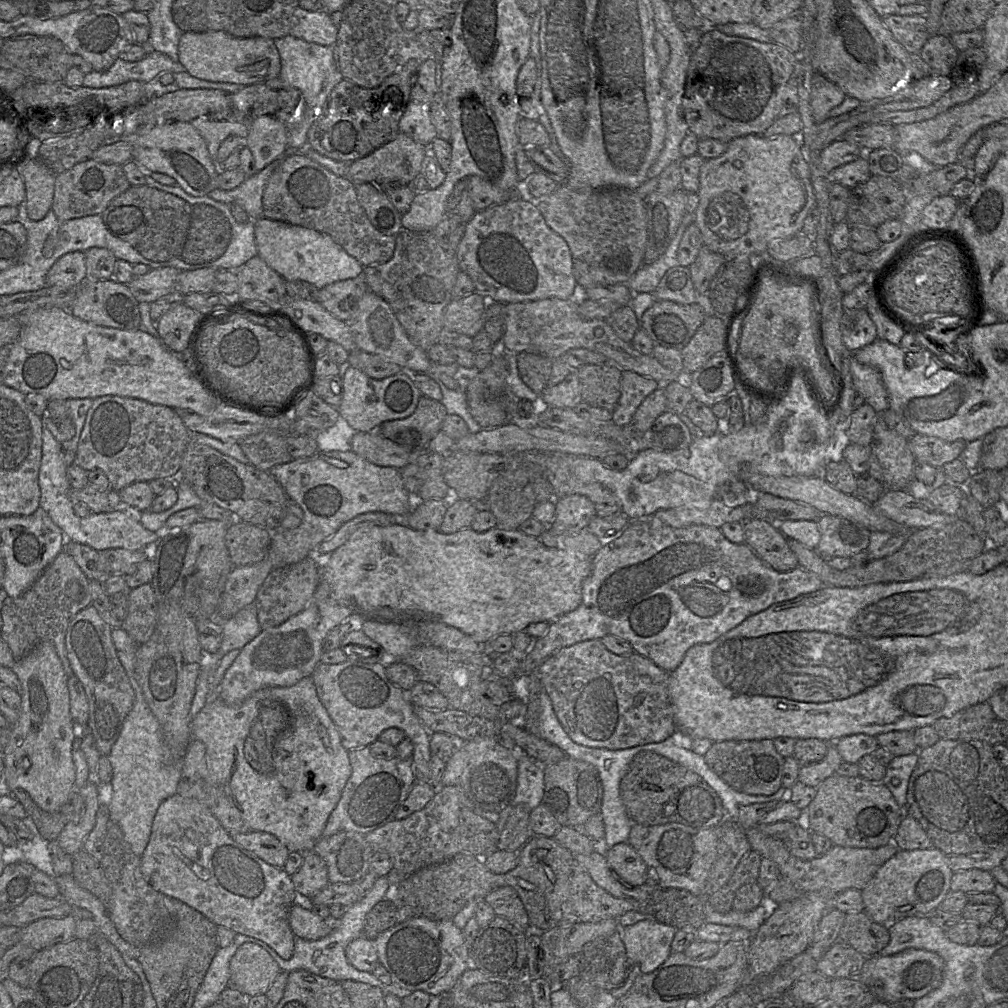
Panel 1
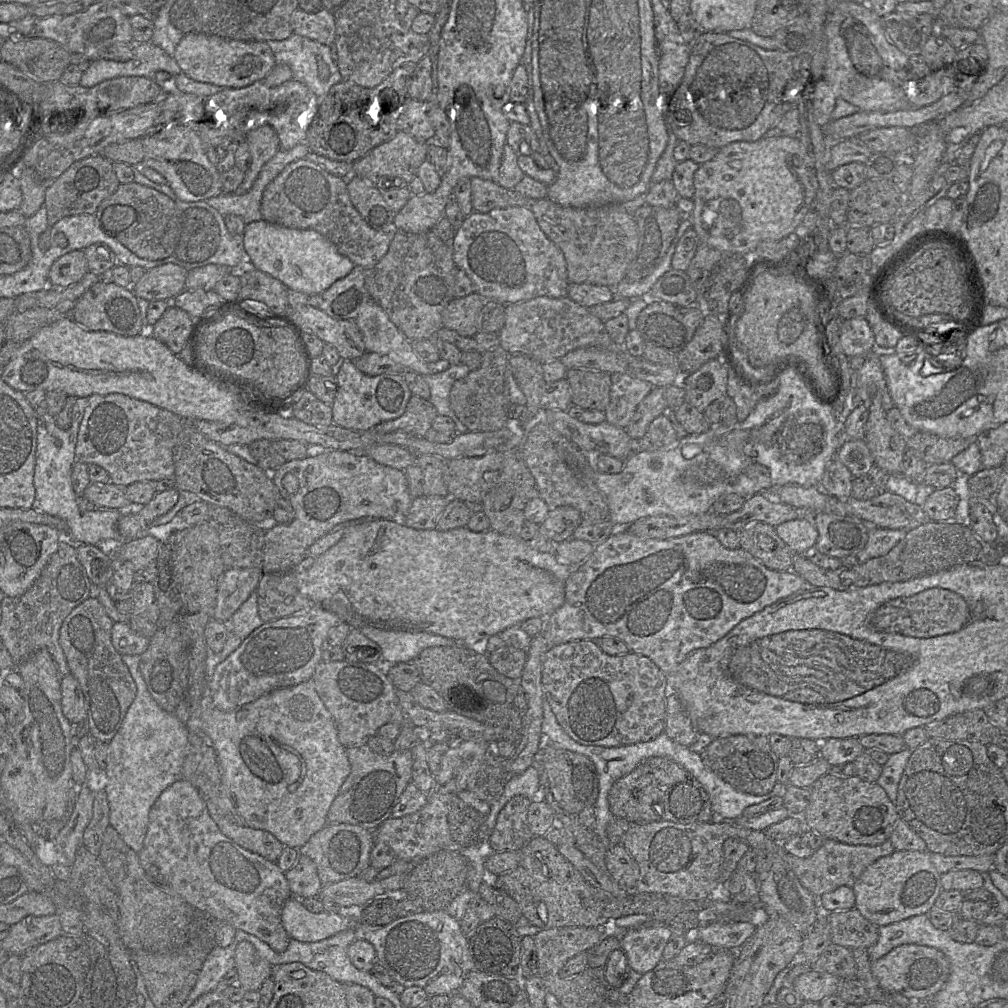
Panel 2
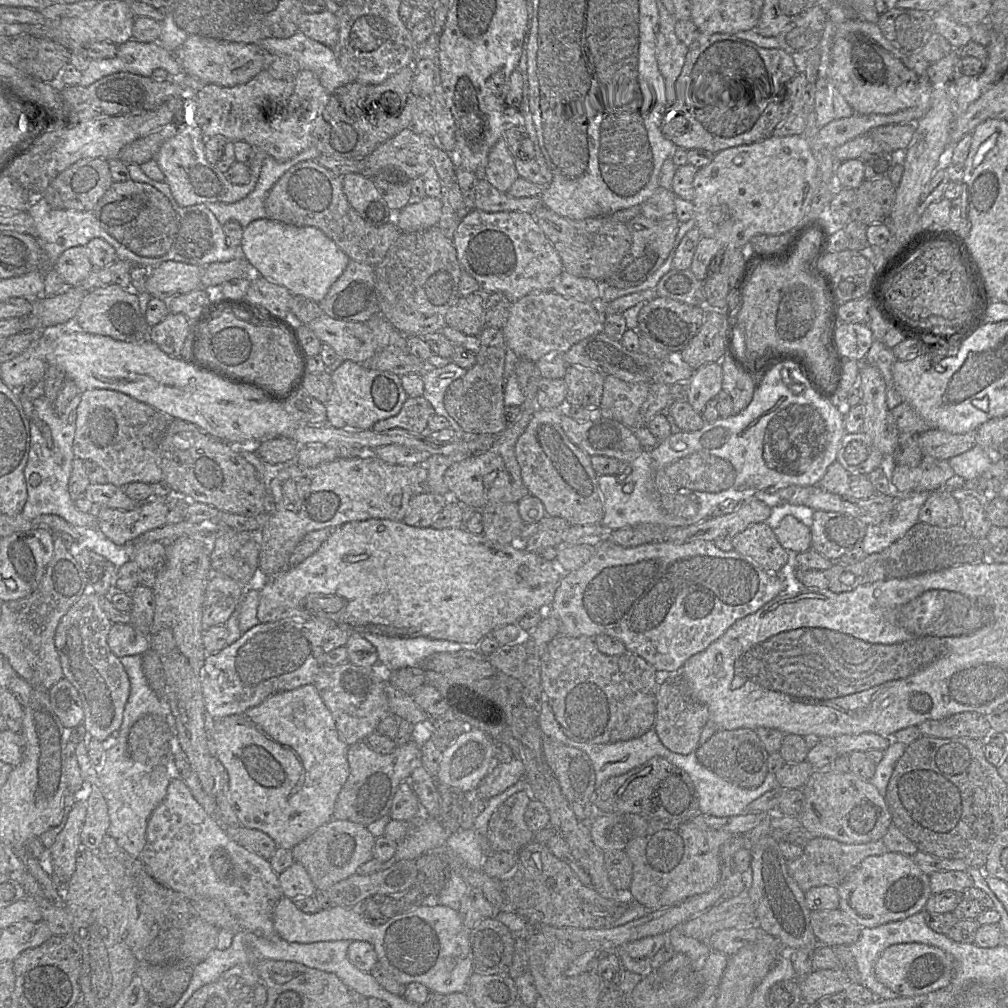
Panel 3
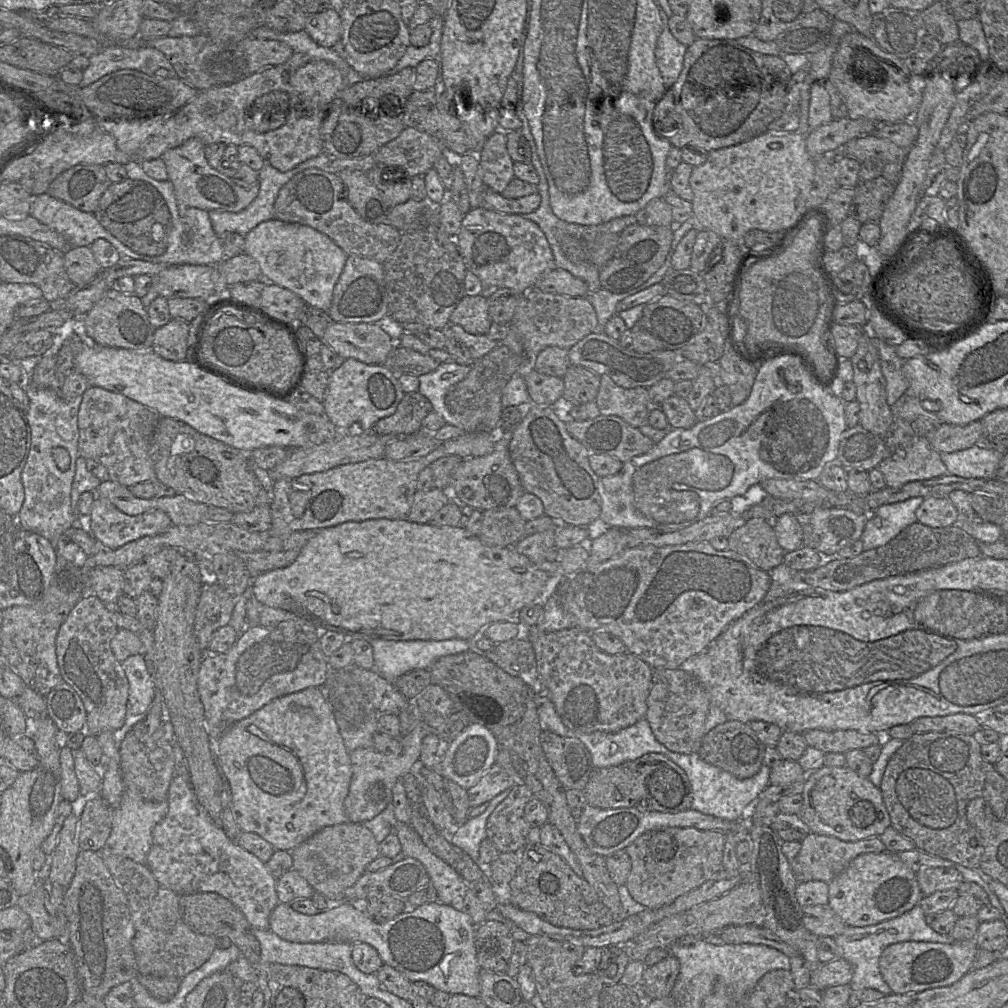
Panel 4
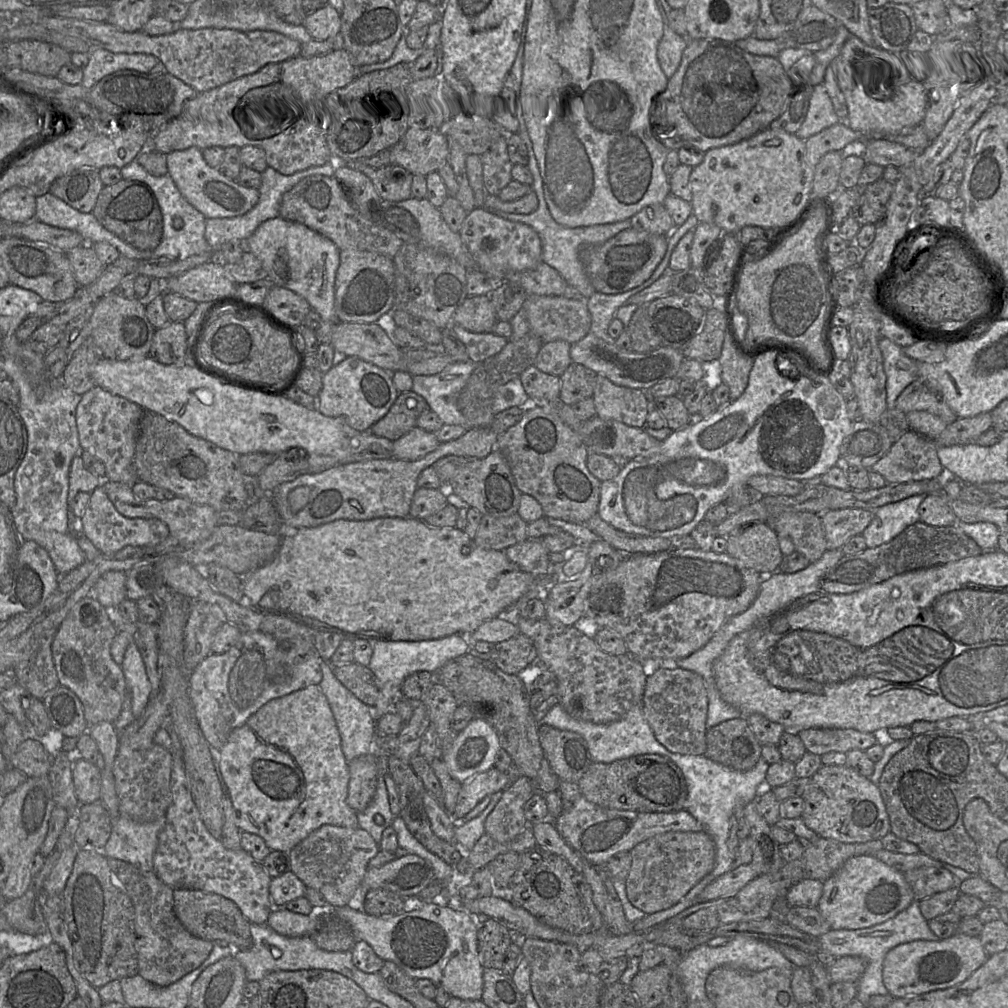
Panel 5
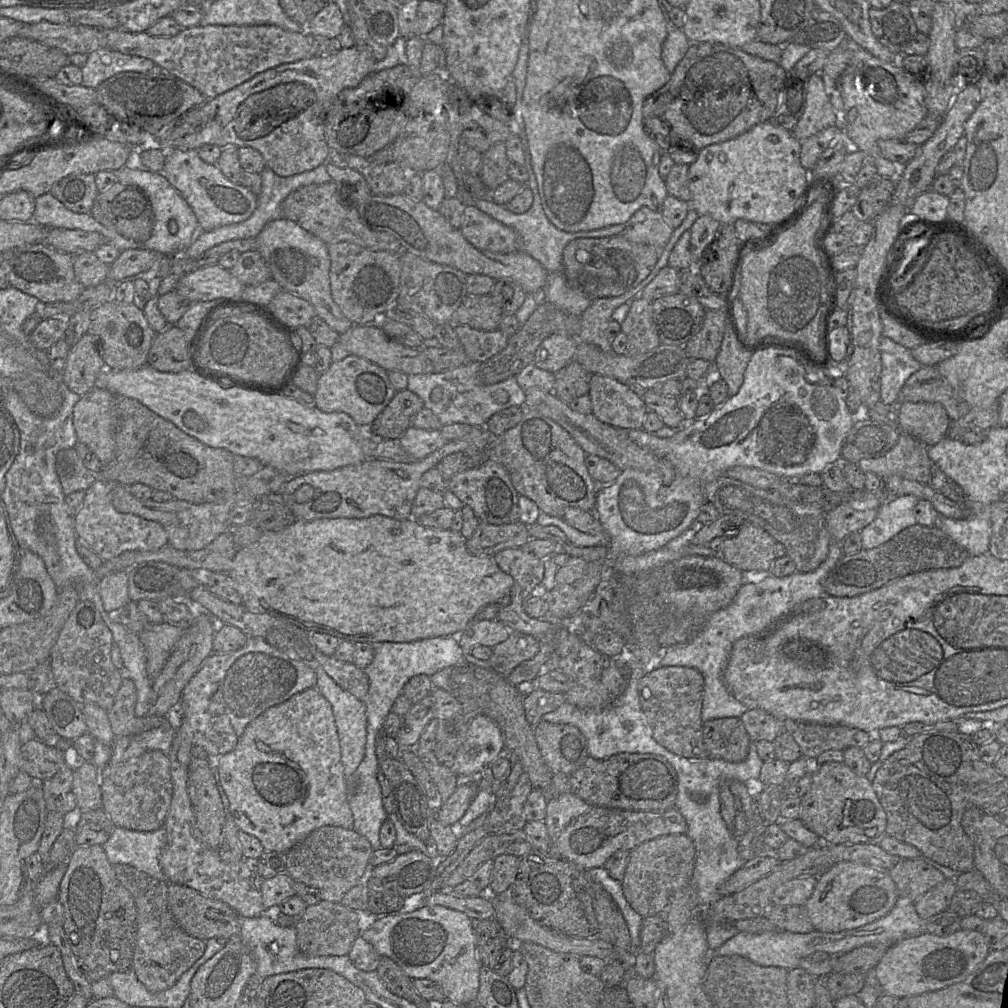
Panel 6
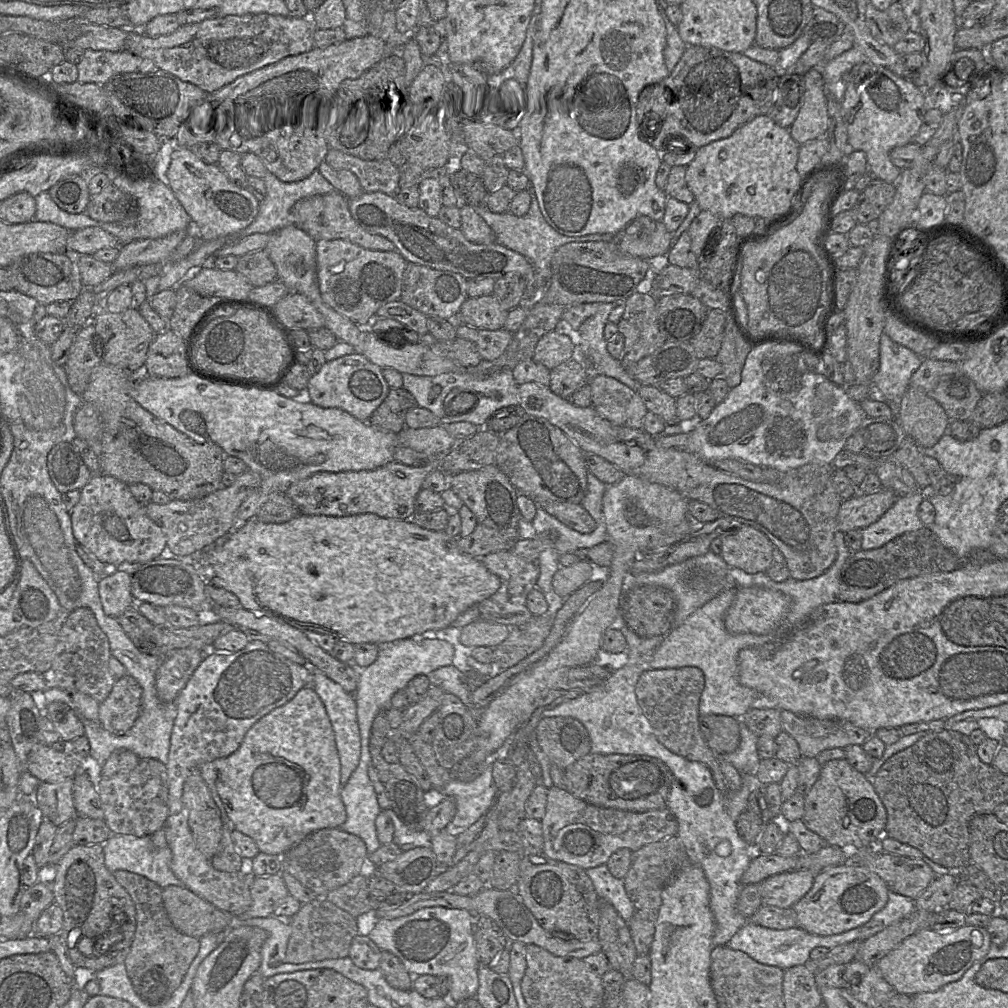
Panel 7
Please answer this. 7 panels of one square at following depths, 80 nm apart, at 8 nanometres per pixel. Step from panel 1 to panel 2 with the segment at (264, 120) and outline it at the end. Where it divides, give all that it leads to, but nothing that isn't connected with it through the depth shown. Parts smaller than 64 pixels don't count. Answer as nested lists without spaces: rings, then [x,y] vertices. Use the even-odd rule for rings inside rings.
[[[270,125],[249,131],[244,140],[249,146],[252,162],[235,194],[246,193],[252,187],[262,167],[280,150],[279,137]]]

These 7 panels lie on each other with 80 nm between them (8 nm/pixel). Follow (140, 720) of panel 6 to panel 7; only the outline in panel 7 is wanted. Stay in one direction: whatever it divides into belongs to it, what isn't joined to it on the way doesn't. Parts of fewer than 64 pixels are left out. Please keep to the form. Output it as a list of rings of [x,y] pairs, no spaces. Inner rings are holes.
[[[129,675],[117,679],[108,697],[99,704],[100,725],[114,735],[127,733],[140,716],[142,688]]]

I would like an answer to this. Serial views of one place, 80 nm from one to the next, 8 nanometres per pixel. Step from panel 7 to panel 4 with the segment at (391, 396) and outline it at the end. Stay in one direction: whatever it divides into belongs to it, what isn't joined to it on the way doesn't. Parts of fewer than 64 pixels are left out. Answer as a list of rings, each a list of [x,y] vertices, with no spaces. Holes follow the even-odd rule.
[[[405,393],[394,414],[380,419],[372,428],[378,435],[408,436],[423,430],[423,419],[433,411],[421,393]]]

